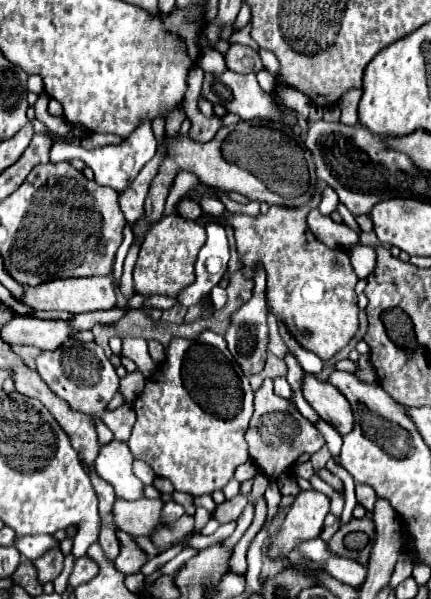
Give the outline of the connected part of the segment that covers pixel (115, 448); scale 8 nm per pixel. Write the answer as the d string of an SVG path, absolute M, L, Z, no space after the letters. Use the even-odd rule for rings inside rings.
M112 440L108 446L102 446L94 460L96 474L114 488L116 498L138 500L144 494L144 484L132 474L132 462L134 456L128 444L120 440Z

